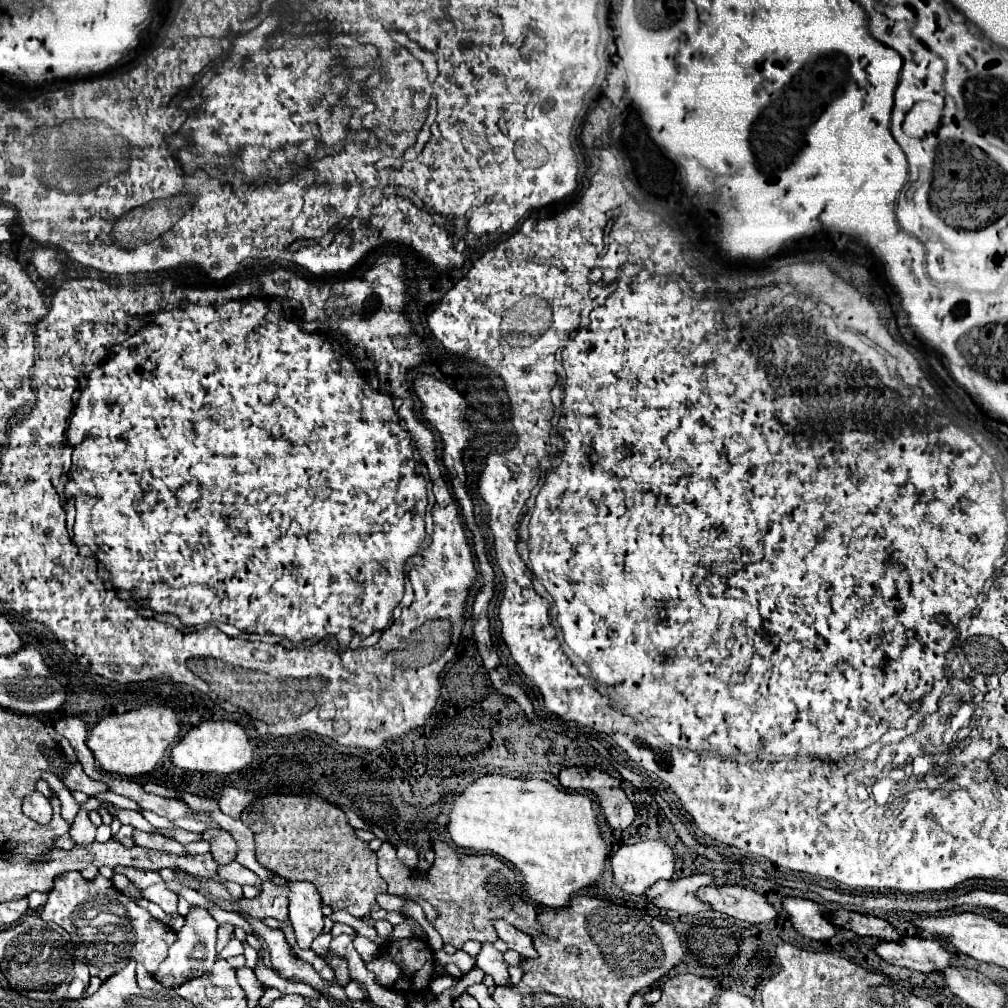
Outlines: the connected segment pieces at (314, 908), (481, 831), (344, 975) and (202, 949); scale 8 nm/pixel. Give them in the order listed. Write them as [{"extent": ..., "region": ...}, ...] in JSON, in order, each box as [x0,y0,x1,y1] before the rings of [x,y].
[{"extent":[288,882,324,948],"region":[[[288,882],[288,917],[296,932],[296,942],[300,948],[310,948],[312,940],[324,928],[324,914],[320,906],[320,896],[312,882]]]},{"extent":[448,774,608,908],"region":[[[490,774],[474,780],[468,788],[464,788],[462,794],[456,796],[450,810],[448,832],[452,842],[460,848],[478,854],[494,854],[508,860],[522,874],[526,896],[550,908],[566,906],[574,892],[590,886],[604,872],[608,858],[606,842],[598,832],[596,810],[590,794],[564,792],[546,780],[520,780],[500,774]]]},{"extent":[324,954,348,986],"region":[[[326,954],[324,958],[326,958],[326,962],[332,966],[332,970],[336,972],[338,984],[340,984],[340,986],[346,986],[346,984],[348,984],[348,964],[346,964],[346,960],[336,958],[336,956],[330,956],[330,954]]]},{"extent":[152,906,218,988],"region":[[[198,906],[192,908],[192,912],[186,916],[184,928],[178,932],[178,940],[170,946],[168,958],[158,966],[158,970],[152,974],[152,978],[158,984],[162,984],[164,988],[178,988],[186,980],[192,980],[196,976],[206,974],[218,958],[218,954],[216,954],[216,930],[218,930],[216,920],[204,908],[198,908]]]}]

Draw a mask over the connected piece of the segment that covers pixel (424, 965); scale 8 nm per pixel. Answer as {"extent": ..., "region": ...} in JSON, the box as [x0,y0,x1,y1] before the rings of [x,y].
{"extent":[366,938,434,992],"region":[[[408,938],[382,948],[382,954],[366,966],[370,972],[376,974],[378,984],[382,984],[384,988],[392,988],[396,992],[424,992],[430,986],[430,976],[434,972],[434,954],[426,942]]]}

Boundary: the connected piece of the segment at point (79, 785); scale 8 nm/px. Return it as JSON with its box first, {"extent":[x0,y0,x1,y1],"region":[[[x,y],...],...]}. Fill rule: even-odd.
{"extent":[64,764,108,796],"region":[[[68,764],[68,774],[64,776],[64,784],[70,790],[80,790],[80,792],[84,792],[88,796],[108,792],[108,786],[104,782],[98,782],[98,780],[92,780],[90,776],[86,776],[80,764]]]}

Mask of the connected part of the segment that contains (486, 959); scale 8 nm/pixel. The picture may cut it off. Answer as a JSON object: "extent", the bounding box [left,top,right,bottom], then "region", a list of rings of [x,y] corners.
{"extent":[476,944,512,986],"region":[[[482,944],[480,954],[476,956],[476,966],[484,970],[484,974],[492,976],[496,986],[512,986],[508,964],[504,962],[502,954],[492,944]]]}

